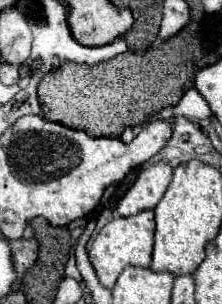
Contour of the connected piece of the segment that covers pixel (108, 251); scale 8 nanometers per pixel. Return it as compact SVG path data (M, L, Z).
M145 210L135 216L117 216L109 224L105 224L99 232L99 236L93 242L93 248L89 250L91 264L97 272L99 282L105 288L113 288L115 280L123 272L125 266L141 266L147 268L151 264L151 254L153 254L153 232L155 232L155 218L153 210Z

